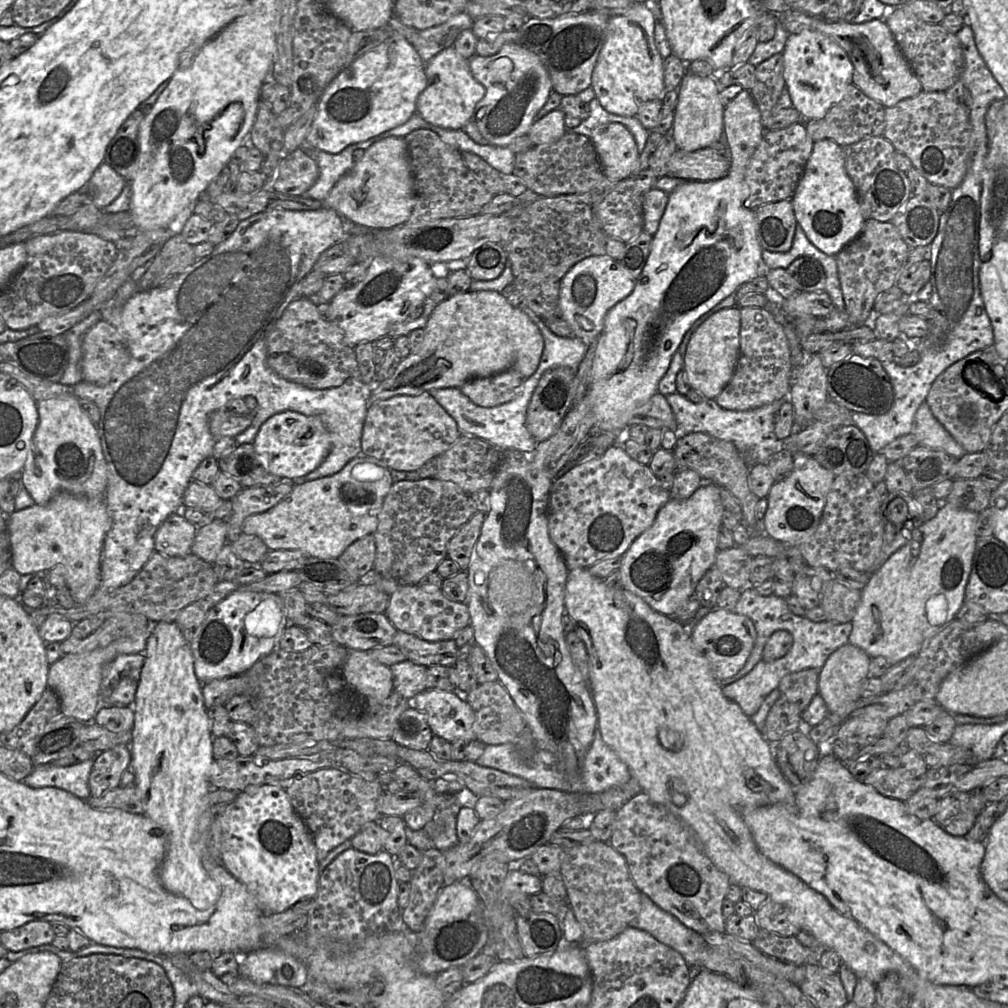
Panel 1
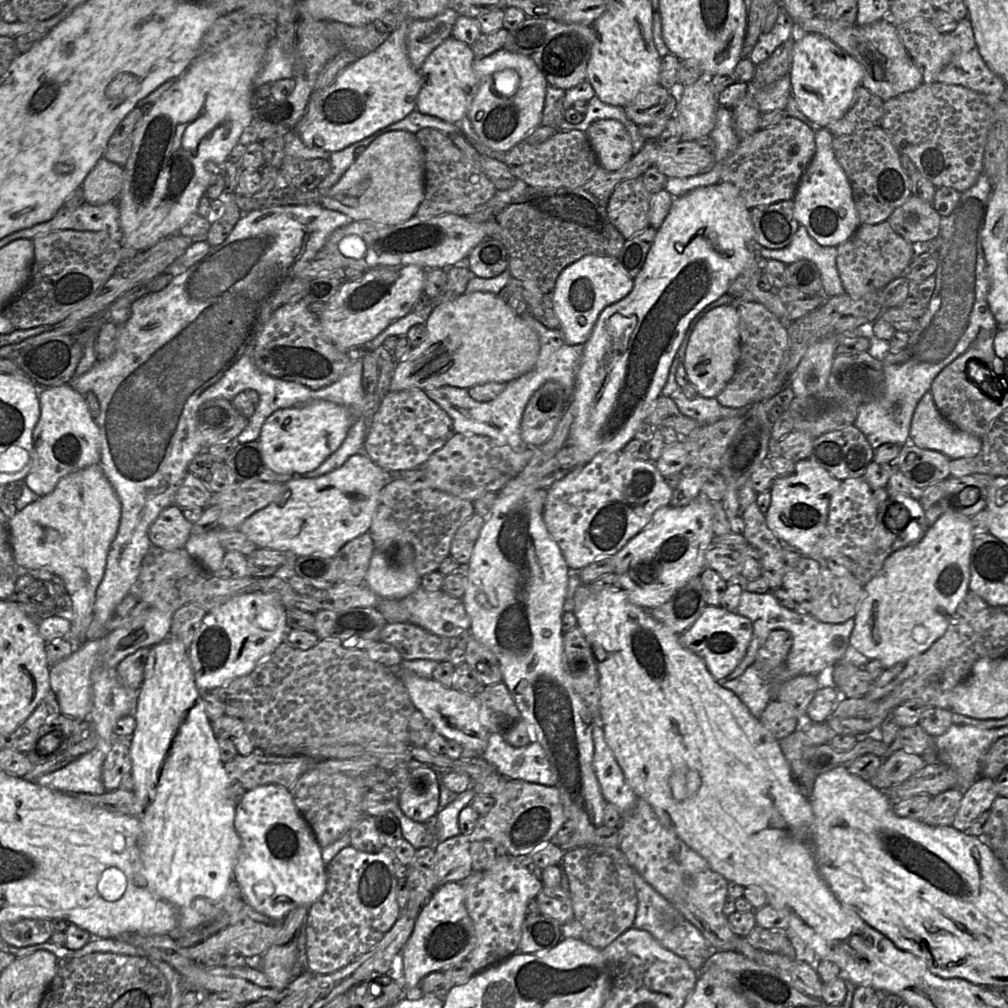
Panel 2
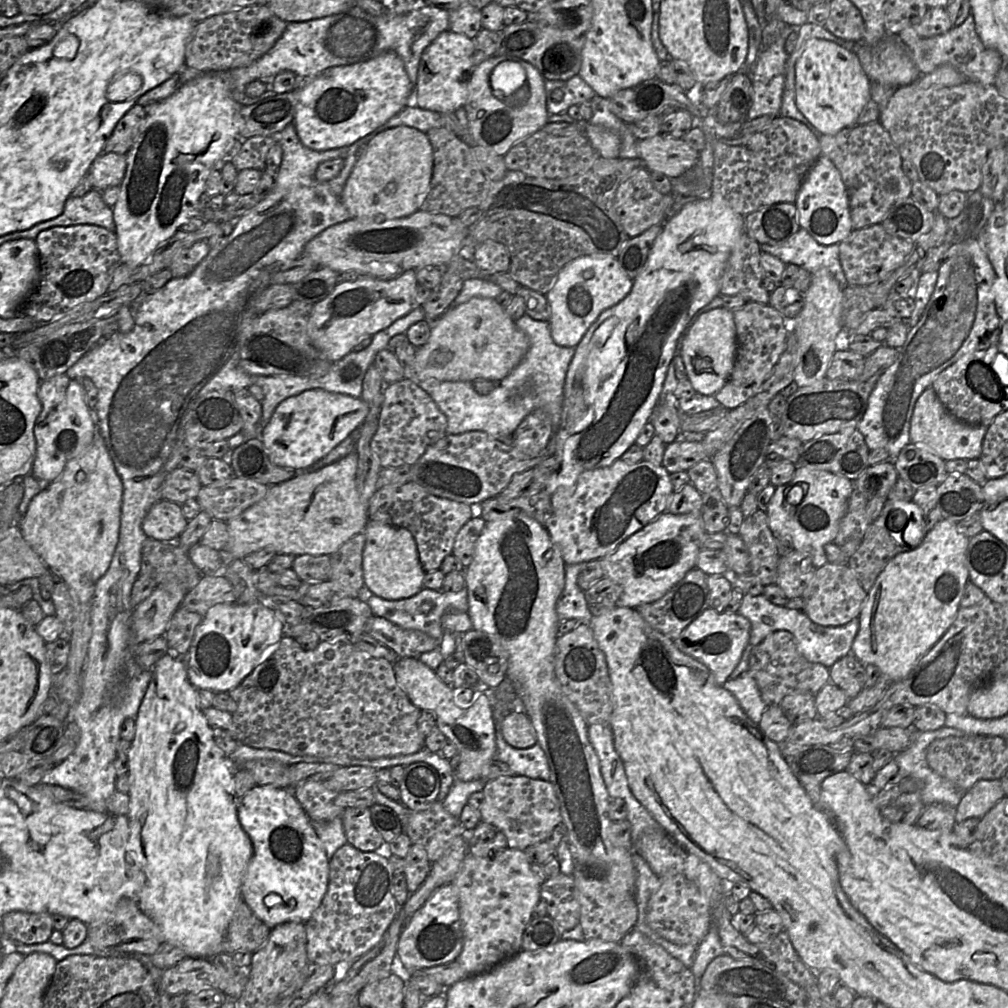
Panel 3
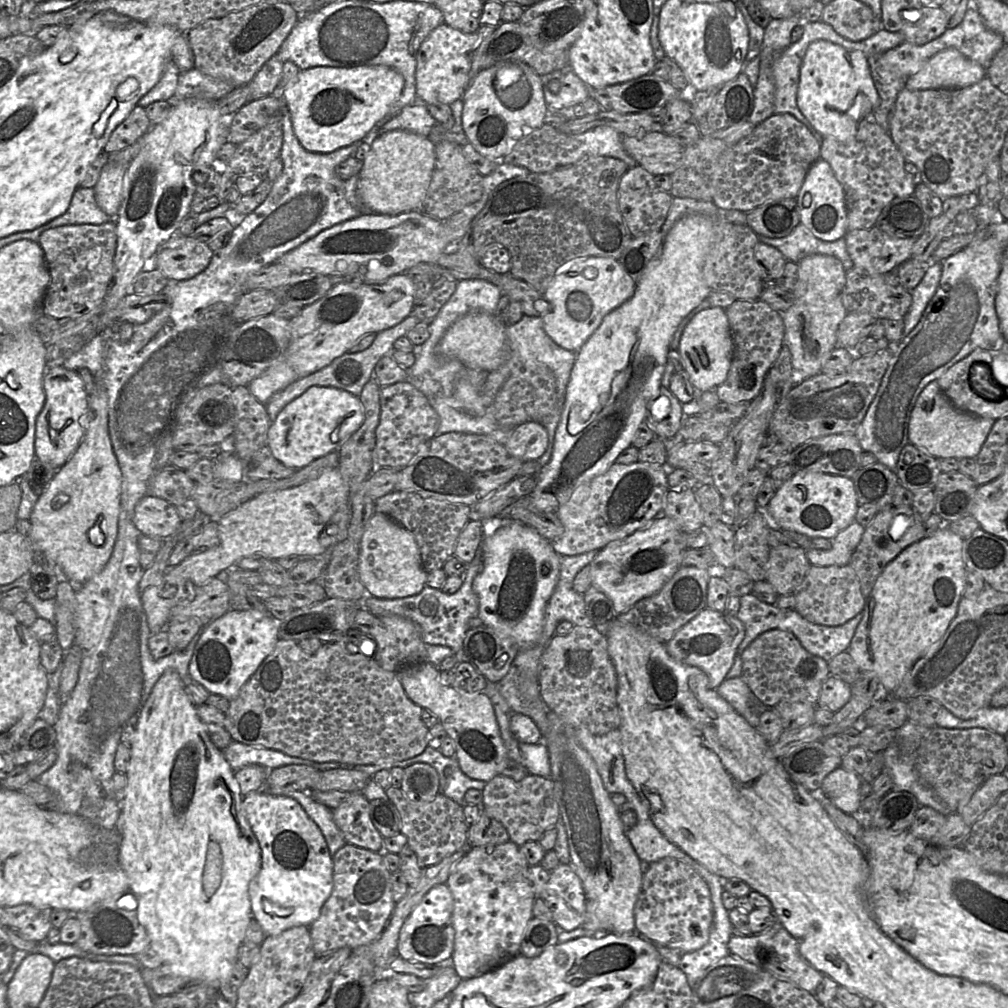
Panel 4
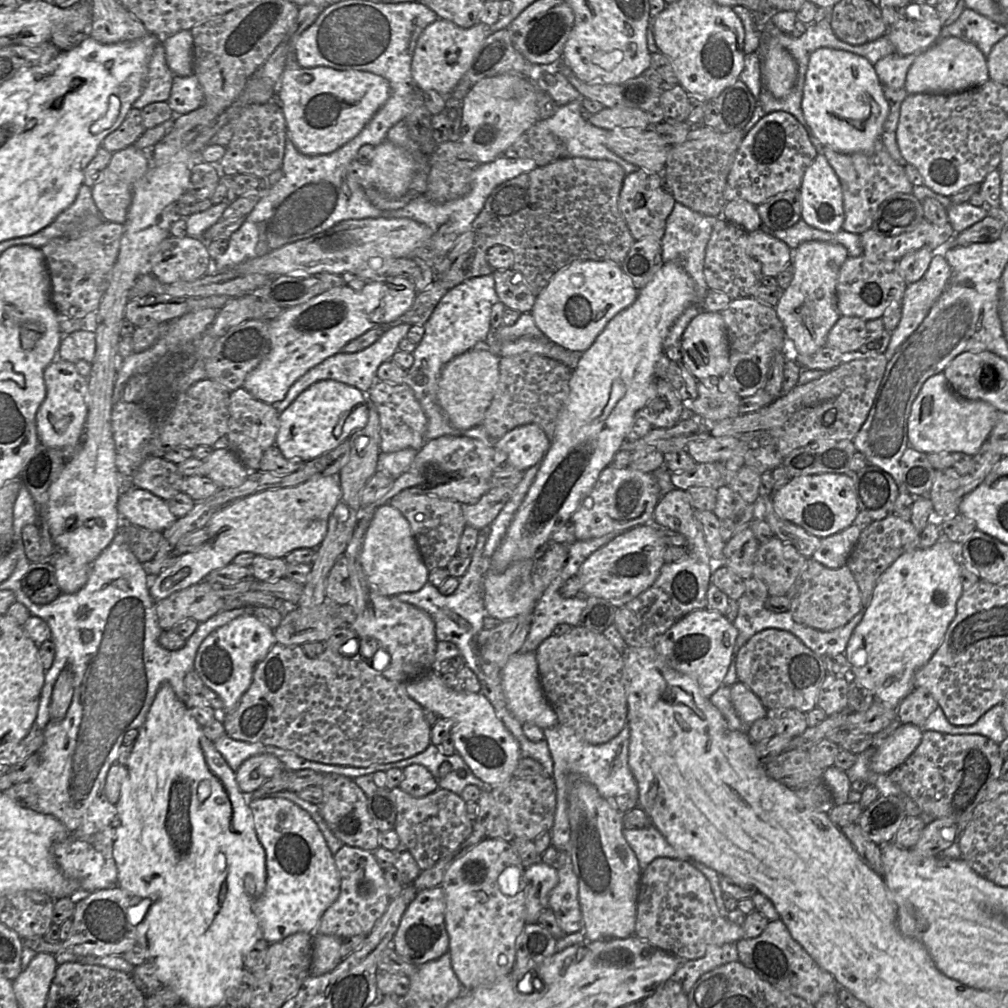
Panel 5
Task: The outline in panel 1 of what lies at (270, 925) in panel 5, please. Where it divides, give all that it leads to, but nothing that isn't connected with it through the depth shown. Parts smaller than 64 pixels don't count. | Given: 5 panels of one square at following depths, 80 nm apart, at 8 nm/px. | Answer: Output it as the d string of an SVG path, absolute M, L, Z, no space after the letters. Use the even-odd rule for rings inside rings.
M271 784L248 786L214 819L211 837L219 861L247 888L263 914L285 912L297 902L316 896L321 873L317 850L310 832L296 813L285 789Z

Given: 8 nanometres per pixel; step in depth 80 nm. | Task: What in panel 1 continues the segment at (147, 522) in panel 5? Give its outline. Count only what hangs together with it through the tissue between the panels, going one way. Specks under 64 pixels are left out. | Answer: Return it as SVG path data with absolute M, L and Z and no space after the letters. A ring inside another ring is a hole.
M181 510L172 513L155 532L155 551L168 557L190 554L197 529L197 525L184 518Z

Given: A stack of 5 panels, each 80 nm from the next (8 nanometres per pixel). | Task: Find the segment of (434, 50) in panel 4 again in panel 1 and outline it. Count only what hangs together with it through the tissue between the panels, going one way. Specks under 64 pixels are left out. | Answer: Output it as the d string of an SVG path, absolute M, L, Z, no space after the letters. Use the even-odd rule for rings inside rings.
M448 47L425 64L427 86L418 96L416 112L432 125L445 129L463 129L472 120L476 104L485 96L486 89L472 75L469 60Z

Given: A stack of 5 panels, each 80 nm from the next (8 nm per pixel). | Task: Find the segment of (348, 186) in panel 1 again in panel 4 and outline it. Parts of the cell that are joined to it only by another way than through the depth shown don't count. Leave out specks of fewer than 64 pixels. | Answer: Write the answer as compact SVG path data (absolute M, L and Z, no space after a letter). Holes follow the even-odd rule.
M406 130L379 134L370 144L358 176L358 193L367 208L376 214L398 215L420 210L436 162L435 145L427 136Z

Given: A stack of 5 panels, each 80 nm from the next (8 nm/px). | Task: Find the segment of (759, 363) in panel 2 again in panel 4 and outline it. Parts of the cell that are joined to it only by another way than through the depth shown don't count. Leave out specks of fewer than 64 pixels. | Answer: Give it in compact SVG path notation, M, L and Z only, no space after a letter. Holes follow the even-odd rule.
M735 300L725 309L729 322L733 356L726 380L716 388L720 402L750 403L761 392L764 379L785 344L782 315L762 300Z

